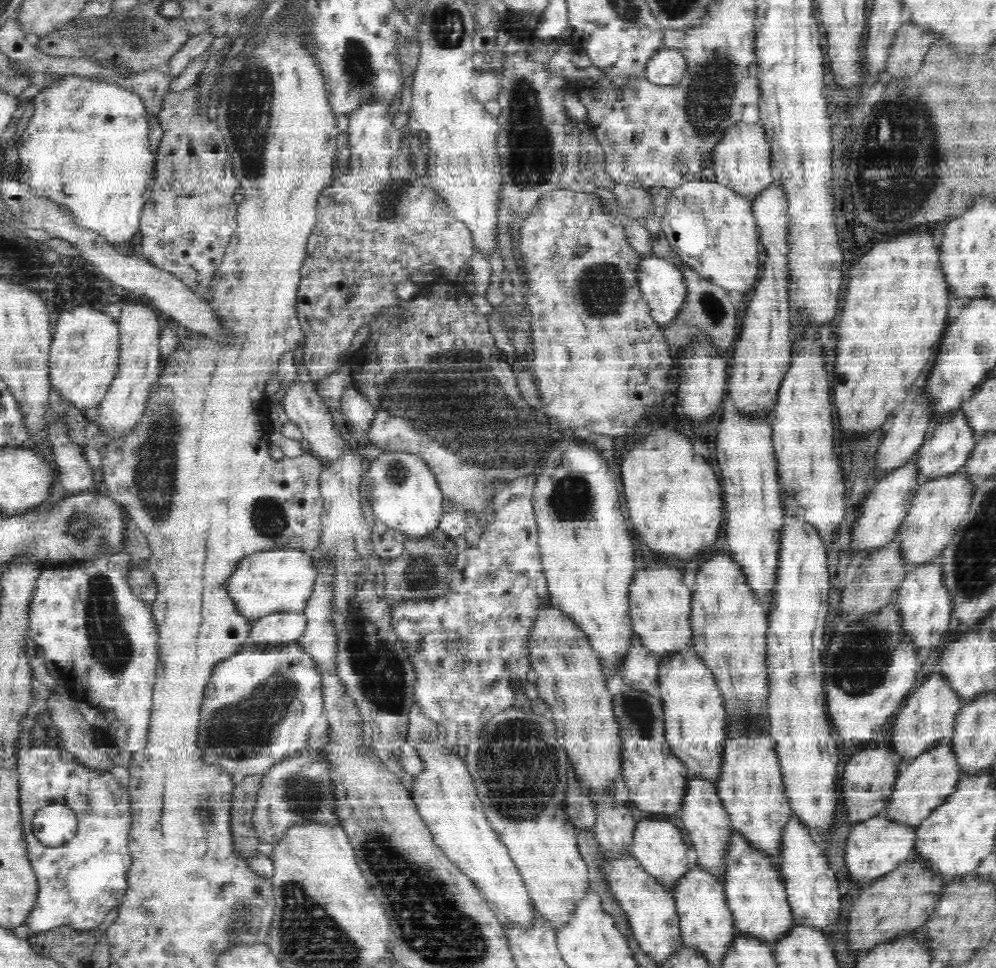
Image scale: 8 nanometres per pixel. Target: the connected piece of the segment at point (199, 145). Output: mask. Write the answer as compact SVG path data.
M188 89L181 93L172 93L165 97L159 114L159 124L163 126L163 137L159 151L157 152L155 159L155 183L153 186L152 196L149 197L148 202L144 204L144 208L141 212L141 221L139 224L139 230L143 234L143 239L140 244L140 253L143 258L152 262L156 266L175 274L184 284L188 285L190 289L197 295L197 298L203 299L205 293L209 290L209 285L212 283L212 274L216 272L216 268L220 266L223 254L232 234L237 228L237 216L238 205L234 201L234 194L241 192L241 184L238 178L236 178L233 169L232 155L227 151L227 147L222 141L221 131L216 122L213 122L207 118L207 115L194 115L194 108L196 108L196 101L194 98L198 95L197 89Z

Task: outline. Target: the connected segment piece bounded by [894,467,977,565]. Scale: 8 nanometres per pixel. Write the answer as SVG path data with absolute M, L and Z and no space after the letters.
M963 467L923 480L916 490L910 508L894 537L903 548L903 557L912 565L939 557L952 540L959 522L966 516L976 488L976 480Z

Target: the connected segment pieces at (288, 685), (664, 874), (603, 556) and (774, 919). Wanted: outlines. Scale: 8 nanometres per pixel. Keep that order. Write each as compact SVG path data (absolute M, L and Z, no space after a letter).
M298 640L272 643L264 646L249 646L237 652L235 655L230 656L230 658L224 659L219 663L219 666L215 668L211 676L211 683L207 686L204 702L201 706L202 724L200 727L199 745L202 752L204 752L204 760L210 765L218 765L222 768L223 772L227 771L232 775L241 774L246 777L248 775L265 774L266 770L273 766L272 764L266 764L266 760L274 762L274 758L278 758L278 761L280 761L285 757L284 752L278 750L278 736L276 736L278 730L284 730L284 728L292 730L292 732L290 732L290 734L294 736L292 740L296 740L296 748L292 748L292 750L298 750L300 746L304 746L304 740L306 740L306 736L308 736L308 730L310 730L310 728L314 726L314 723L318 721L318 718L324 714L324 685L322 684L322 679L322 671L320 670L319 663L316 662L316 659Z
M642 820L637 822L633 835L631 856L640 863L644 870L652 875L658 884L666 887L673 893L679 882L692 870L694 866L690 865L688 860L688 846L682 839L682 832L669 820Z
M576 440L576 442L562 442L558 448L552 450L552 454L548 456L546 461L546 470L538 472L538 484L533 484L530 488L532 494L532 500L535 504L535 513L538 527L538 544L540 547L541 561L543 564L543 572L545 573L549 593L551 596L550 606L554 609L564 613L568 619L570 619L576 627L578 627L586 637L588 642L594 649L596 656L601 660L600 666L604 670L605 676L613 676L615 674L621 674L621 668L623 662L627 660L628 651L631 650L634 636L636 636L633 629L633 622L631 619L631 604L630 604L630 587L633 580L638 574L638 568L636 568L636 555L635 545L632 543L632 536L630 536L630 530L628 530L628 520L624 518L624 512L622 512L622 504L620 504L620 492L616 490L616 481L612 472L608 470L609 466L600 452L592 450L592 448L584 448L582 444Z
M736 833L732 836L731 847L727 852L727 871L723 885L737 933L744 938L760 941L773 950L779 940L785 939L795 927L780 872Z

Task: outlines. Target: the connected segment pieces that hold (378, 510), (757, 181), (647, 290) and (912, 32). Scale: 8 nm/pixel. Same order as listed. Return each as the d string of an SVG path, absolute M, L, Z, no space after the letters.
M386 450L370 462L363 478L367 484L367 500L374 516L382 523L410 538L431 534L439 528L445 515L442 507L445 496L435 472L421 456L403 450Z
M744 123L730 127L714 151L715 182L744 197L750 203L750 210L753 212L755 200L775 183L770 166L771 158L771 146L761 123L752 125Z
M651 254L643 257L637 274L644 301L658 326L672 324L688 304L688 284L682 269Z
M912 20L902 24L889 50L885 70L892 72L896 78L916 74L934 40L934 32L924 32L924 28L920 28Z

